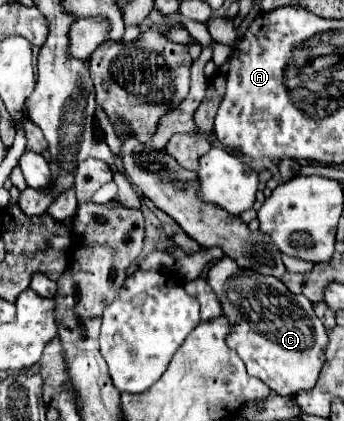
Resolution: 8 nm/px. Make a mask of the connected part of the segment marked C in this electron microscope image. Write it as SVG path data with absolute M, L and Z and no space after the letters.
M231 258L215 262L207 282L217 292L223 314L229 316L233 332L227 344L245 362L247 374L259 378L279 396L311 390L325 364L327 348L327 330L315 316L313 304L305 296L289 292L279 278L239 268Z

